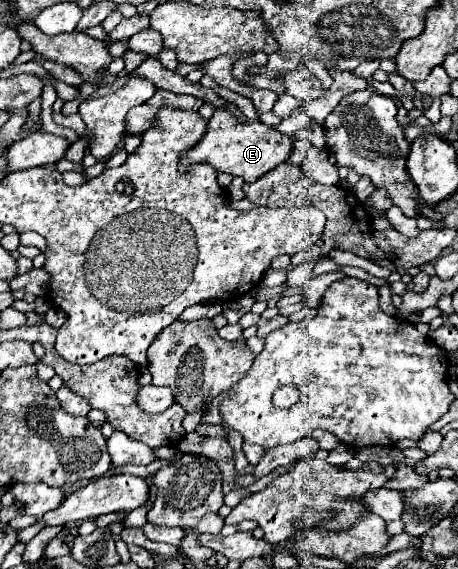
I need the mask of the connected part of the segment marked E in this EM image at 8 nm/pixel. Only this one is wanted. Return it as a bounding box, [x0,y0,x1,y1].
[178,109,292,183]

